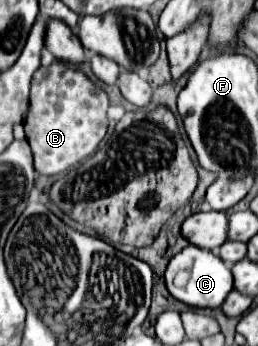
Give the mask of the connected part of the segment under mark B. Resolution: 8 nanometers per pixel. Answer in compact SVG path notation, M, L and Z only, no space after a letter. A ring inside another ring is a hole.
M59 60L41 66L33 76L31 102L33 106L29 104L27 116L29 122L25 120L23 126L39 174L61 174L73 164L79 164L97 150L99 142L107 134L109 98L79 68L67 66Z

